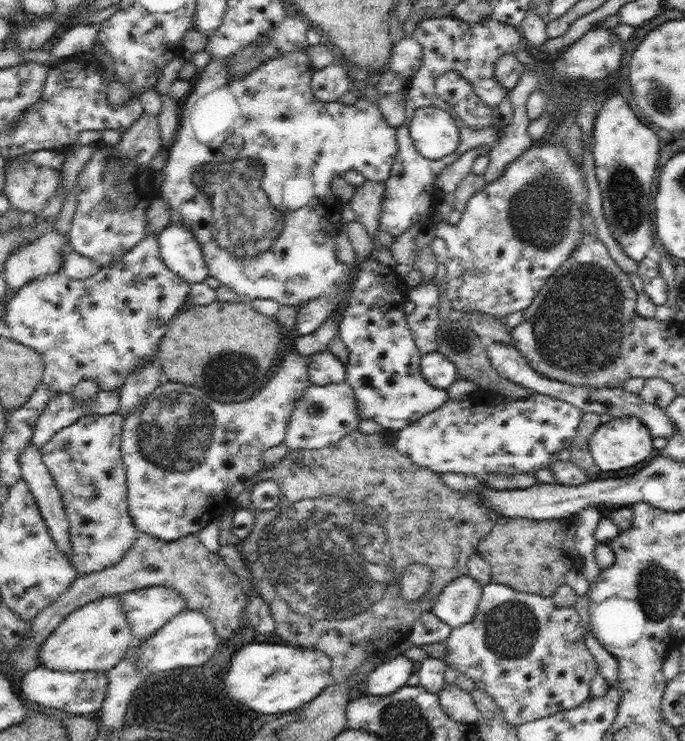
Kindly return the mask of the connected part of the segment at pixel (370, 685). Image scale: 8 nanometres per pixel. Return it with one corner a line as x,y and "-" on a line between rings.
404,655
380,662
365,681
368,694
382,696
396,692
408,682
412,668
413,661

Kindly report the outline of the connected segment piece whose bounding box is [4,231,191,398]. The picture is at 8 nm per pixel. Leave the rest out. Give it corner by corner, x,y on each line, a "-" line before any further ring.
147,231
144,234
144,238
138,242
134,248
126,251
126,254
122,255
122,258
118,259
118,261
101,267
94,276
86,279
72,279
68,277
63,270
60,270
52,276
44,275
42,278
30,279
28,283
20,287
18,291
14,293
9,303
5,303
5,323
9,328
10,338
20,344
24,344
24,346
30,346
36,349
42,355
45,364
42,382
50,388
50,393
52,393
53,398
60,393
72,393
76,384
80,384
82,380
97,380
100,391
106,390
107,392
115,392
115,390
119,390
120,392
127,375
136,365
140,365
140,361
152,361
152,358
156,359
156,352
158,352
161,346
162,337
166,334
169,322
175,317
176,312
180,310
180,305
190,300
189,294
191,286
188,281
166,268
166,265
162,262
162,257
160,257
159,248
160,245
158,244
156,233

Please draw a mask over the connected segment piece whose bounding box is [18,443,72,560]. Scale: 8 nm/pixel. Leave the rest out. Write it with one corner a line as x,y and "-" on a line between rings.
30,443
18,455
20,472
36,499
40,514
48,525
48,530
58,549
70,560
72,540
70,526
62,503
61,494
42,460
41,450

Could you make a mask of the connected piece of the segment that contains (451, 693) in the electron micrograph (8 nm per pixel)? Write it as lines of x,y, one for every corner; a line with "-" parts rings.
444,683
439,694
439,703
446,714
458,722
474,724
480,718
472,695
459,688
455,683

